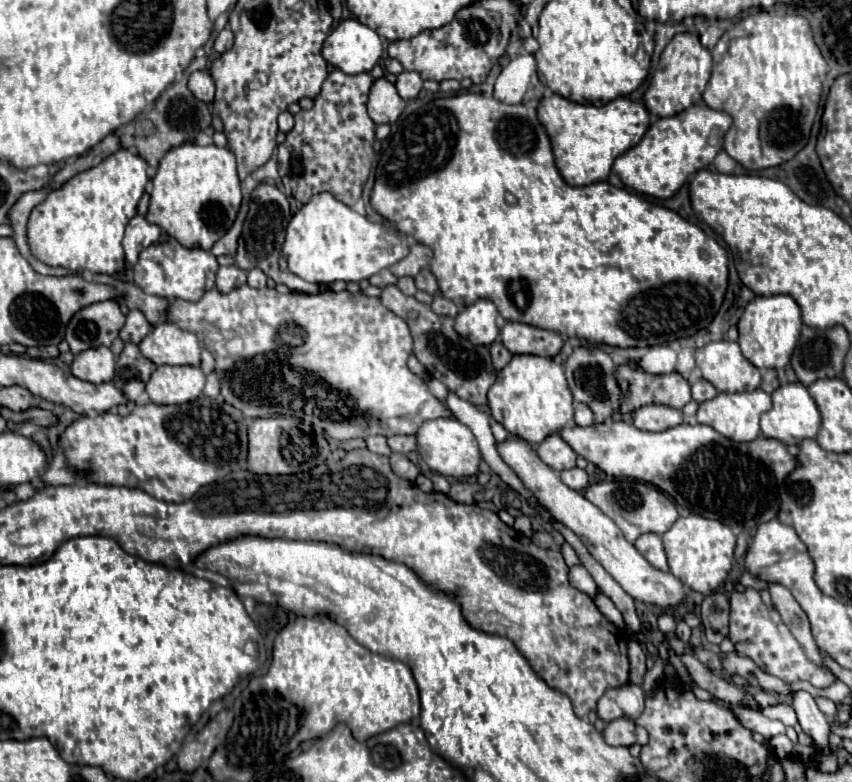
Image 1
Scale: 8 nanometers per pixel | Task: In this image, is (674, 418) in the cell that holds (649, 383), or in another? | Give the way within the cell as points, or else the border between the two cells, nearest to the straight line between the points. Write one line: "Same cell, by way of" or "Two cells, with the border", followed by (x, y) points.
Two cells, with the border (631, 414), (633, 411), (638, 410), (638, 408), (643, 408), (650, 404), (669, 406), (681, 411)

